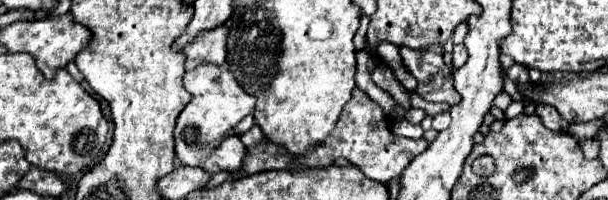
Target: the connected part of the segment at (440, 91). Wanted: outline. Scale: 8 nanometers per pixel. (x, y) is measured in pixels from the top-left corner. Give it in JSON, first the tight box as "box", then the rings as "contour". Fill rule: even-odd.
{"box":[400,47,461,105],"contour":[[[400,47],[400,55],[408,71],[416,77],[416,93],[428,101],[456,105],[461,96],[454,87],[453,73],[444,63],[442,55],[418,53],[408,47]]]}

